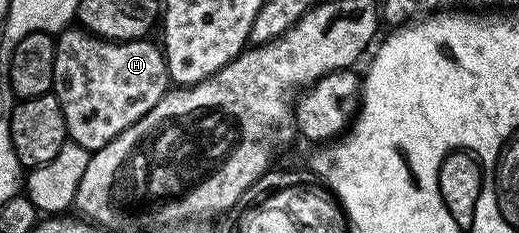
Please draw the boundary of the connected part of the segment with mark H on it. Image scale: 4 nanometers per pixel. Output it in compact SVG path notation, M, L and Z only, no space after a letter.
M76 25L59 32L51 94L62 105L69 140L88 152L97 151L158 105L170 80L164 52L150 40L145 37L117 43Z

